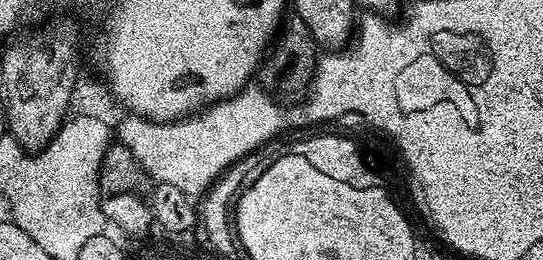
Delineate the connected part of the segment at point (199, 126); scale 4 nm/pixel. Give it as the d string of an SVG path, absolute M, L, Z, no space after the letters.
M245 87L225 101L217 101L195 115L178 121L148 121L128 115L119 140L156 183L170 183L196 199L208 192L212 182L236 159L248 156L258 143L268 143L284 125L284 117L273 98L260 87Z

